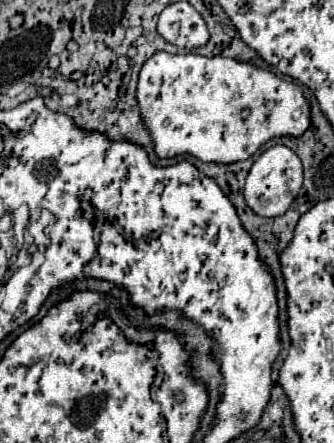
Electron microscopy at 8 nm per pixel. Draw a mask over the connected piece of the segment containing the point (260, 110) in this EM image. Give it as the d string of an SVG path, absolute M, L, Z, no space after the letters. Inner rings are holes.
M155 52L139 72L137 100L145 126L151 130L155 154L159 158L187 152L201 162L231 164L247 160L271 138L297 138L311 128L311 106L297 84L281 80L273 72L255 68L249 62L237 62L223 56L207 58L199 54ZM181 114L185 114L185 132L181 132Z

